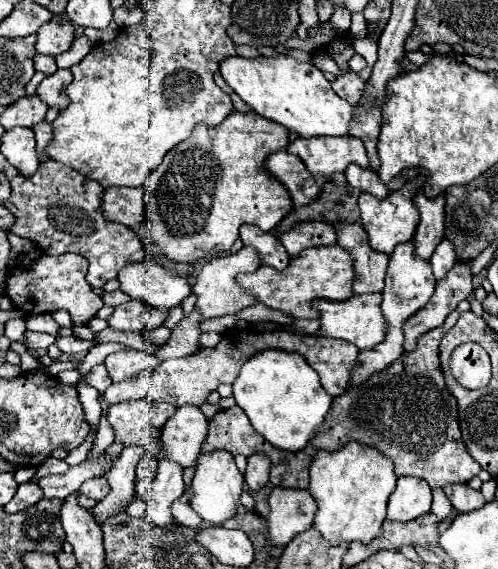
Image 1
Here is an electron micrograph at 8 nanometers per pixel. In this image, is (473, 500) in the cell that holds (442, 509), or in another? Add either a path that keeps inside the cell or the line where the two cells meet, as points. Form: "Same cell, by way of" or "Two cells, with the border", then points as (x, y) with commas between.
Two cells, with the border (444, 489), (444, 492), (446, 493), (446, 496), (448, 497), (448, 500), (450, 500), (450, 502), (452, 503), (453, 507)

